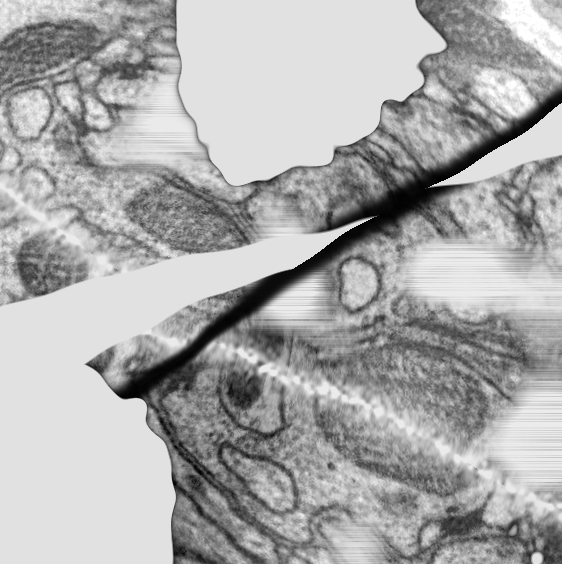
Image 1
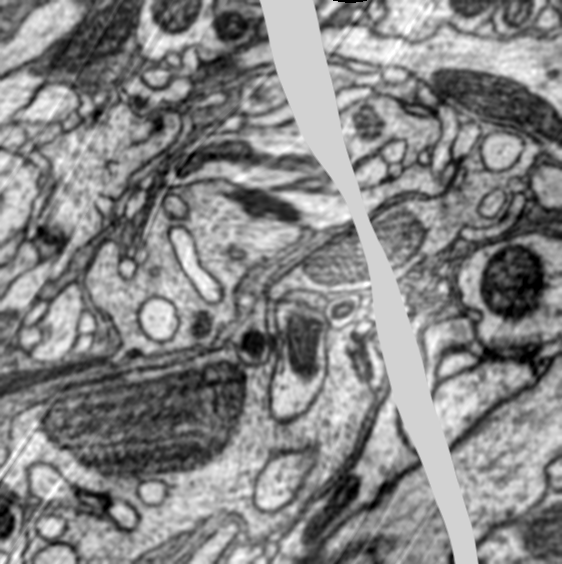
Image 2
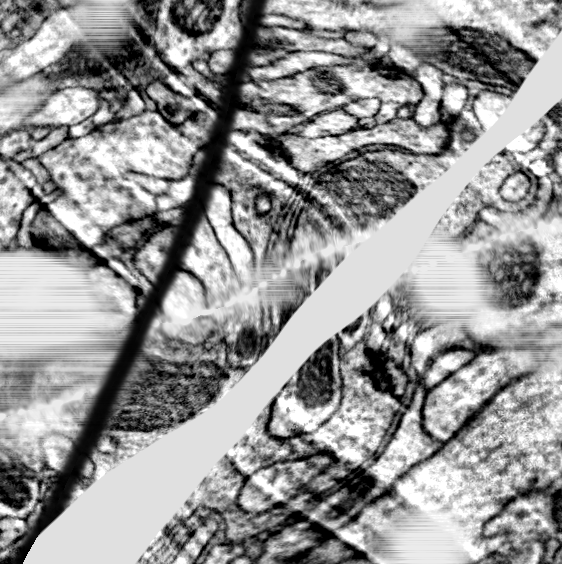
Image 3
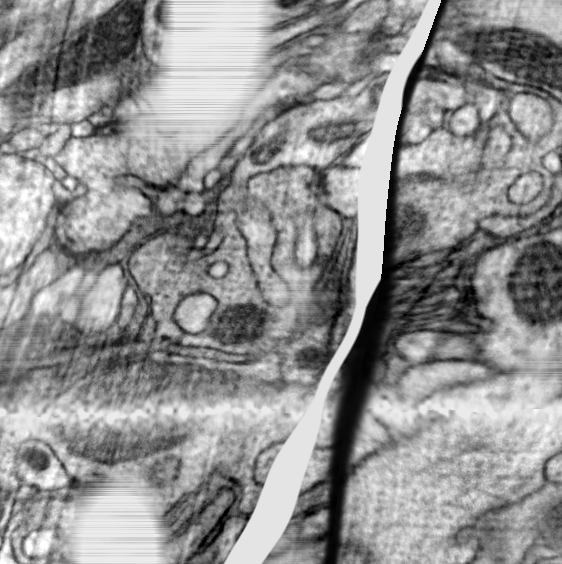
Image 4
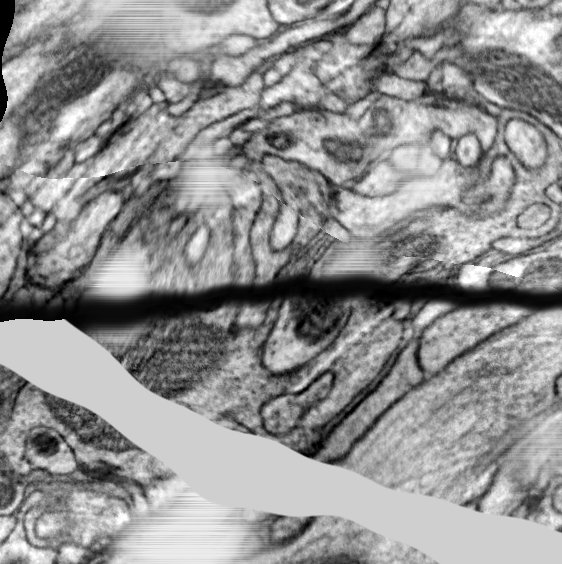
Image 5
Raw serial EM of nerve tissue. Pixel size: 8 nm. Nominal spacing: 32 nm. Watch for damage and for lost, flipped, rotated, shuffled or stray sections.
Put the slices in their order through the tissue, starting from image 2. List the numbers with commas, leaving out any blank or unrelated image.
2, 3, 1, 4, 5

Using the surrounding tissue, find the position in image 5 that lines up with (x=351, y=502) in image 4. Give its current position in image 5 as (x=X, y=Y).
(x=366, y=465)

